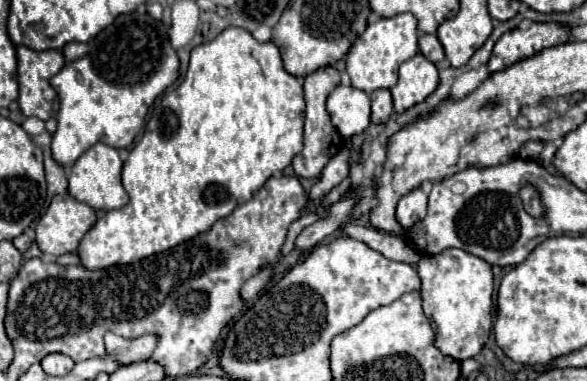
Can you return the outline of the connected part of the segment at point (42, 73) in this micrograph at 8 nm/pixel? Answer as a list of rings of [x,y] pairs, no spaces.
[[[17,47],[17,81],[19,81],[19,89],[21,89],[21,111],[27,115],[27,117],[39,117],[43,121],[51,119],[51,117],[57,117],[57,111],[59,111],[59,99],[57,99],[57,93],[55,89],[51,87],[49,79],[61,71],[61,67],[65,65],[65,59],[63,59],[63,53],[61,51],[55,51],[55,49],[49,49],[49,51],[33,51],[29,47]]]

